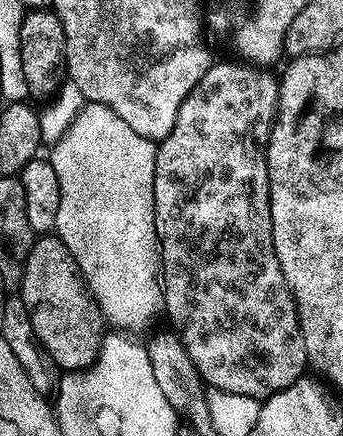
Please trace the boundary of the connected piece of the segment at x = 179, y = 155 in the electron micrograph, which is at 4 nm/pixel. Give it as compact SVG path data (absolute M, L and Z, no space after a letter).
M217 60L198 79L194 91L186 95L182 107L178 107L178 119L174 119L174 127L170 135L159 142L156 150L156 166L154 167L154 223L156 234L160 240L160 267L164 286L163 312L172 320L171 328L186 347L186 355L194 363L205 386L222 391L234 391L234 395L250 395L257 399L267 399L278 391L290 387L300 377L305 376L309 368L304 336L300 330L300 320L296 314L296 304L292 298L290 287L282 275L282 267L278 263L278 255L272 242L272 220L270 219L270 191L268 190L268 134L272 131L272 123L276 115L276 100L280 87L275 76L271 77L264 67L253 67L247 63Z

